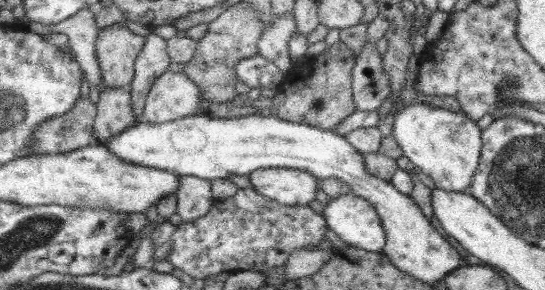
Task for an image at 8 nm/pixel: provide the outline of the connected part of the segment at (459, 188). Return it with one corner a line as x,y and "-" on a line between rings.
417,99
397,112
392,136
401,147
402,155
414,163
418,171
429,175
436,189
471,194
471,182
480,160
482,139
481,129
467,115

